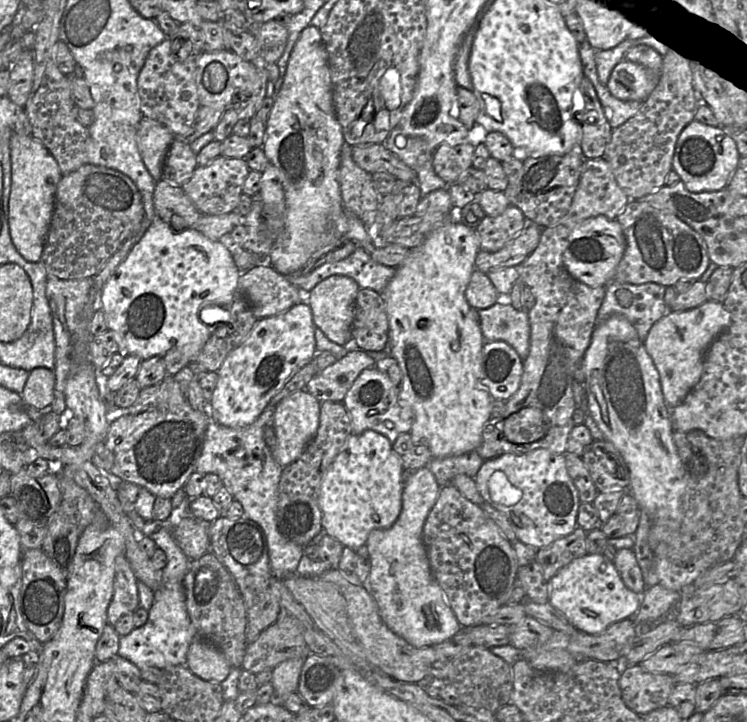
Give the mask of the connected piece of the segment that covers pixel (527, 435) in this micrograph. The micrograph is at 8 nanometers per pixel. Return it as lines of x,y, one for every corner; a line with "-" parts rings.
535,407
522,408
509,415
502,426
502,437
514,444
528,444
545,436
548,421

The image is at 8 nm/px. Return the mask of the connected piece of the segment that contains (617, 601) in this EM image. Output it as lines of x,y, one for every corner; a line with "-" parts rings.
587,553
561,568
548,581
548,593
548,602
562,613
577,630
592,635
602,633
617,621
633,617
641,603
641,595
625,586
613,561
603,554

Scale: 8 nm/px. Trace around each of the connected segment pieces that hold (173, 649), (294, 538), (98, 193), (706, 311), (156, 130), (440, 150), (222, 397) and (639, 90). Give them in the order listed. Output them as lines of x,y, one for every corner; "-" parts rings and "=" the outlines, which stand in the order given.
173,519
163,521
164,525
149,535
157,547
166,553
167,563
162,569
161,585
154,591
154,601
148,610
148,620
143,626
135,627
129,634
120,636
119,639
118,655
131,661
139,669
146,666
165,669
175,665
186,665
188,648
198,635
187,611
183,586
183,579
191,560
173,536
170,524
=
322,402
319,427
302,455
282,469
278,484
277,524
285,538
303,548
322,530
319,493
325,473
352,434
351,419
342,402
=
87,163
62,175
42,256
39,261
49,276
61,280
93,277
122,243
140,229
145,212
141,194
124,173
=
709,299
686,311
668,309
651,327
644,345
659,373
662,393
669,408
678,406
697,385
703,373
708,348
731,324
731,313
723,303
=
143,116
137,131
141,157
152,177
163,178
163,167
168,149
175,135
162,123
=
470,142
442,144
433,153
433,169
448,186
452,185
462,172
472,167
474,151
=
306,301
278,315
258,319
244,342
227,355
217,371
217,384
208,404
212,419
227,427
252,424
272,397
317,353
314,328
=
623,59
613,68
606,86
618,99
644,101
658,82
659,74
655,71

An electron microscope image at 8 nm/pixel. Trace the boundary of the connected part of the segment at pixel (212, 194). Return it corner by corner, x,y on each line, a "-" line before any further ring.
220,155
208,164
198,165
182,188
201,213
208,215
227,214
237,209
249,171
245,158

